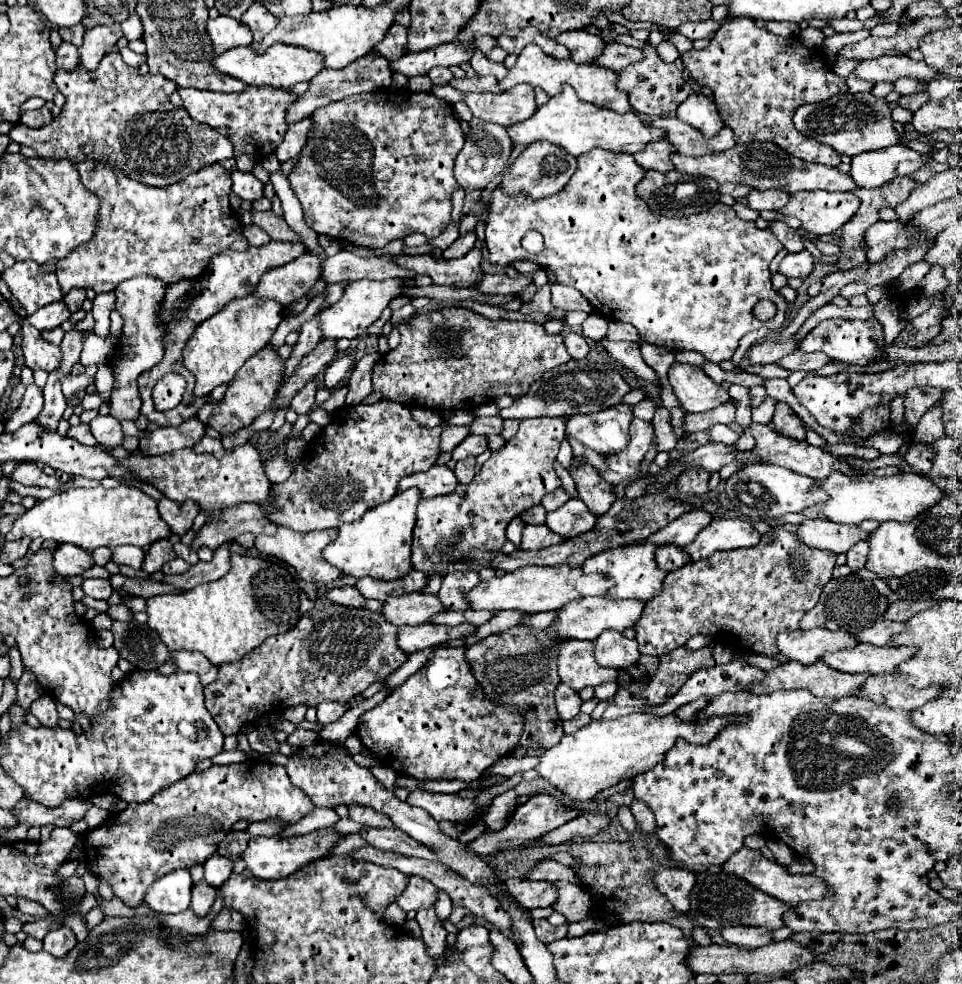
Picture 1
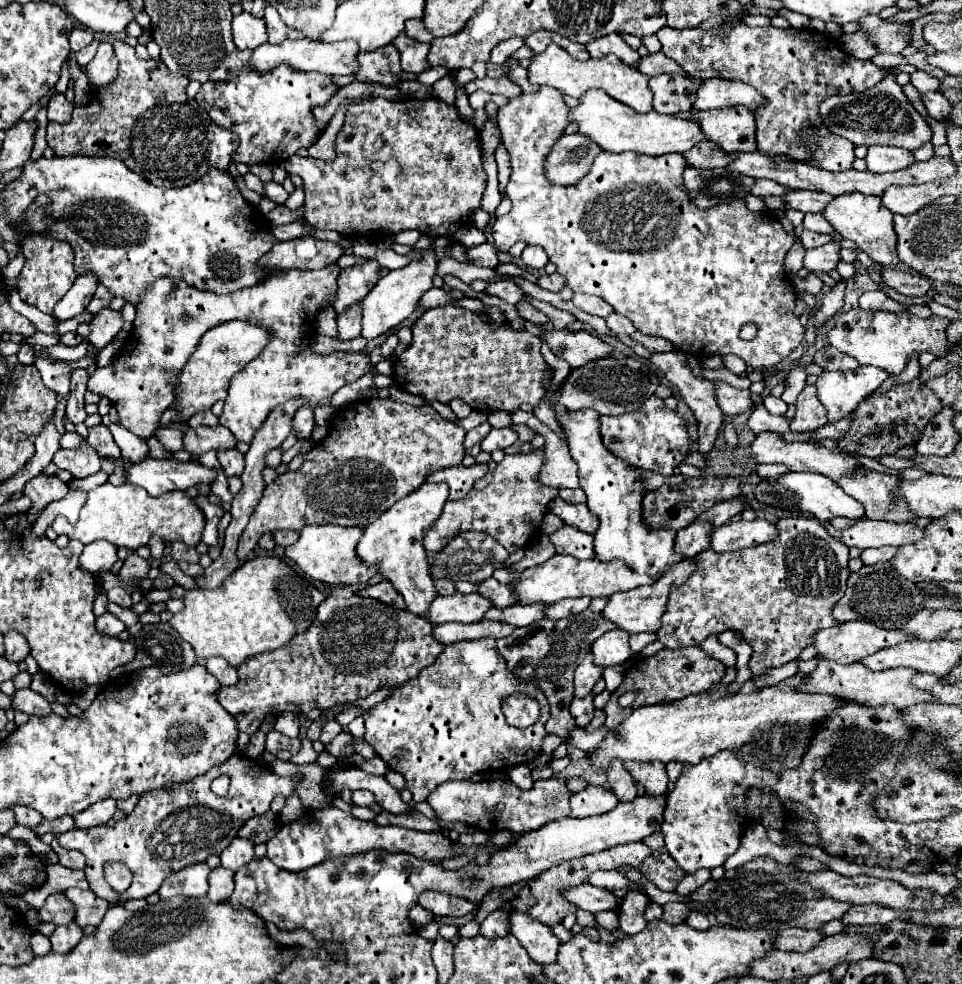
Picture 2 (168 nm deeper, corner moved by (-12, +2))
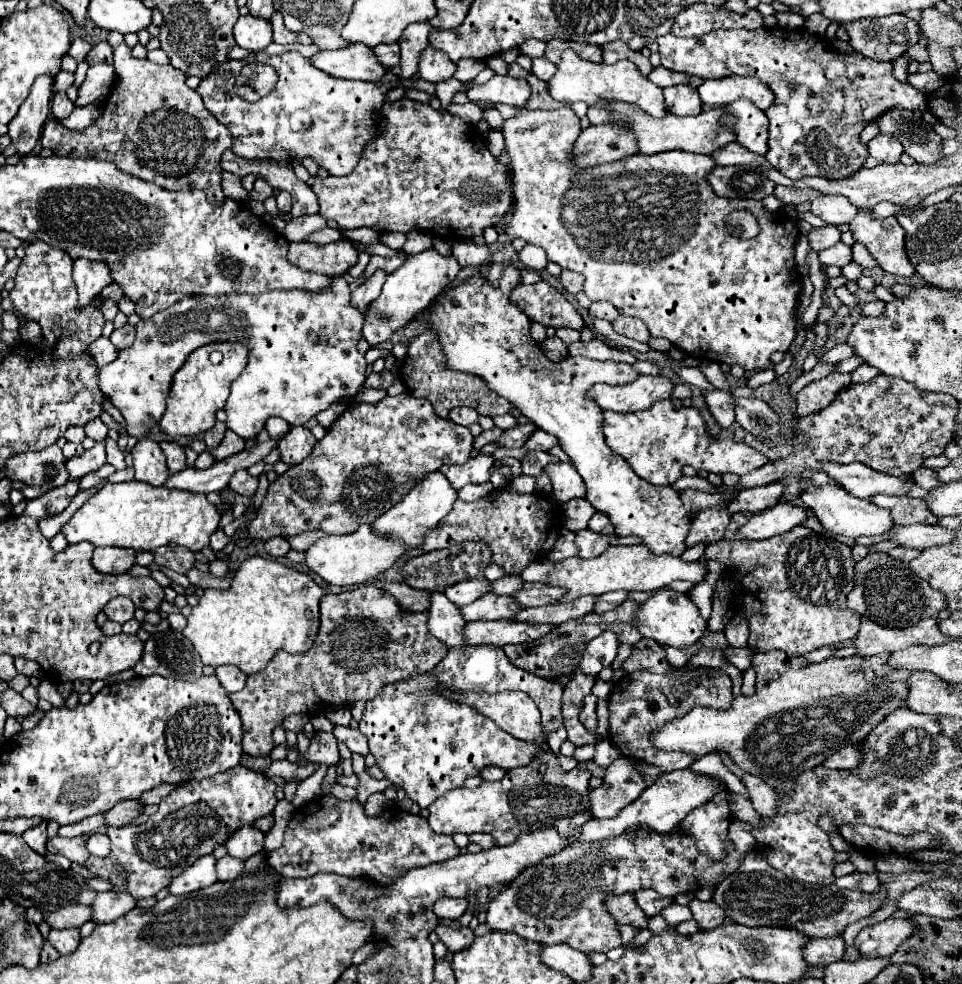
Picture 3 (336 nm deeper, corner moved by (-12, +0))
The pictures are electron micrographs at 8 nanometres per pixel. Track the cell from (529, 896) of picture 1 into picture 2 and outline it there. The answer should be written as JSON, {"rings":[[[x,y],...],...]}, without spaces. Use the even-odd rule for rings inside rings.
{"rings":[[[581,884],[581,886],[573,886],[571,890],[563,890],[561,896],[565,896],[565,900],[575,902],[577,908],[581,910],[589,910],[589,912],[599,912],[599,910],[619,910],[621,898],[613,896],[609,890],[591,886],[591,884]]]}

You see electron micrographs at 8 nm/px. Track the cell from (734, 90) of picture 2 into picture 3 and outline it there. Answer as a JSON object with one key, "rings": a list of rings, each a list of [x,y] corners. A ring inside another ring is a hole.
{"rings":[[[729,76],[721,80],[705,80],[699,86],[699,96],[705,106],[727,106],[733,100],[747,98],[757,108],[767,110],[773,104],[773,92],[767,88],[761,80],[755,76],[741,78],[741,76]]]}

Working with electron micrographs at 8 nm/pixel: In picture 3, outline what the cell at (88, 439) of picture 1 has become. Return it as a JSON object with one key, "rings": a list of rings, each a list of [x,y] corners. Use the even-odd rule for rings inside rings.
{"rings":[[[105,438],[105,446],[107,446],[107,462],[111,466],[115,466],[117,470],[123,470],[125,468],[125,454],[119,450],[117,442],[111,438]]]}

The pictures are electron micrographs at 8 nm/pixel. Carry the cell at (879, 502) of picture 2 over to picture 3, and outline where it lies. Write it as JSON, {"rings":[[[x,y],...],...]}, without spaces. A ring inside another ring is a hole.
{"rings":[[[873,496],[873,504],[887,508],[893,514],[893,522],[897,526],[907,524],[937,524],[939,518],[929,512],[925,500],[917,500],[911,496]]]}

